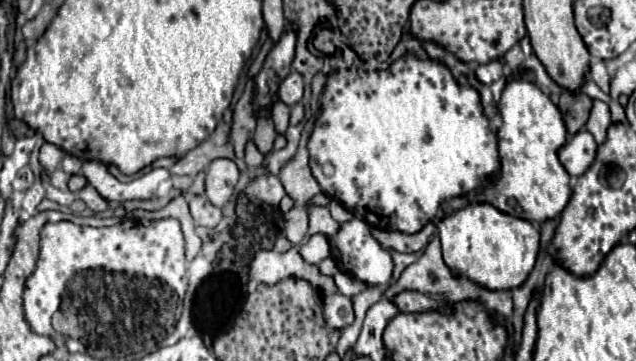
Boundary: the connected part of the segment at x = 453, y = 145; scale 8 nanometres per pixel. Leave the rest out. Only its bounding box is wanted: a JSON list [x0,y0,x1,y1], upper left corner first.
[307,53,501,235]

